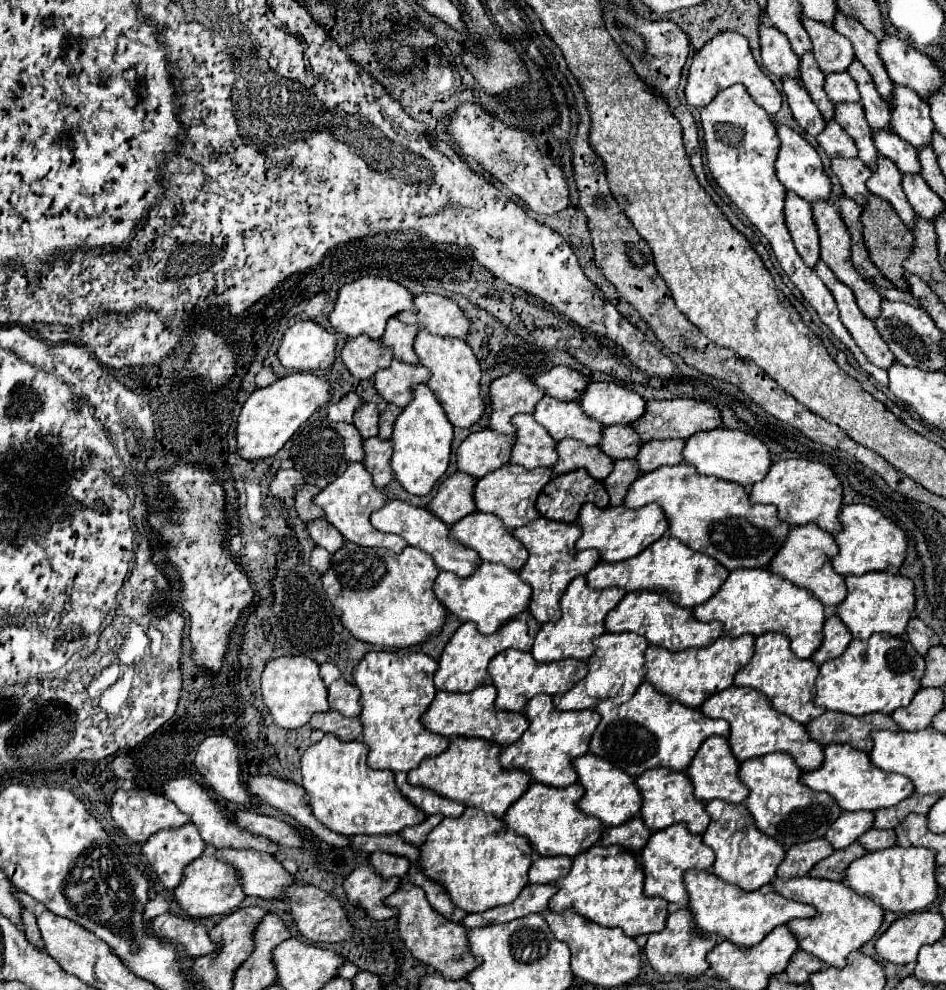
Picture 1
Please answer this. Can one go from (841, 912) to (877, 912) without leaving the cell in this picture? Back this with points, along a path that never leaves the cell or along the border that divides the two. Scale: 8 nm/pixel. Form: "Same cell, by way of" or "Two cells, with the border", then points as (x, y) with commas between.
Same cell, by way of (841, 914), (858, 915)

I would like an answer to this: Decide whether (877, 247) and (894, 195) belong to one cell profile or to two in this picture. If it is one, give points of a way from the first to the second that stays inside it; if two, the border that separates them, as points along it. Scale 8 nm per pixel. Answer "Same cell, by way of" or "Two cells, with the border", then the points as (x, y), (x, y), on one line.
Two cells, with the border (869, 193), (876, 194), (876, 196), (880, 196), (880, 198), (889, 202), (896, 211), (896, 214), (900, 216), (901, 221), (909, 227)

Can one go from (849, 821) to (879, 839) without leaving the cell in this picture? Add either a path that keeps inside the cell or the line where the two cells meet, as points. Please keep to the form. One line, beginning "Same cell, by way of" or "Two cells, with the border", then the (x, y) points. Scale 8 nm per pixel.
Two cells, with the border (857, 841), (857, 839), (862, 834), (864, 834), (864, 832), (867, 832), (870, 828), (873, 827)

